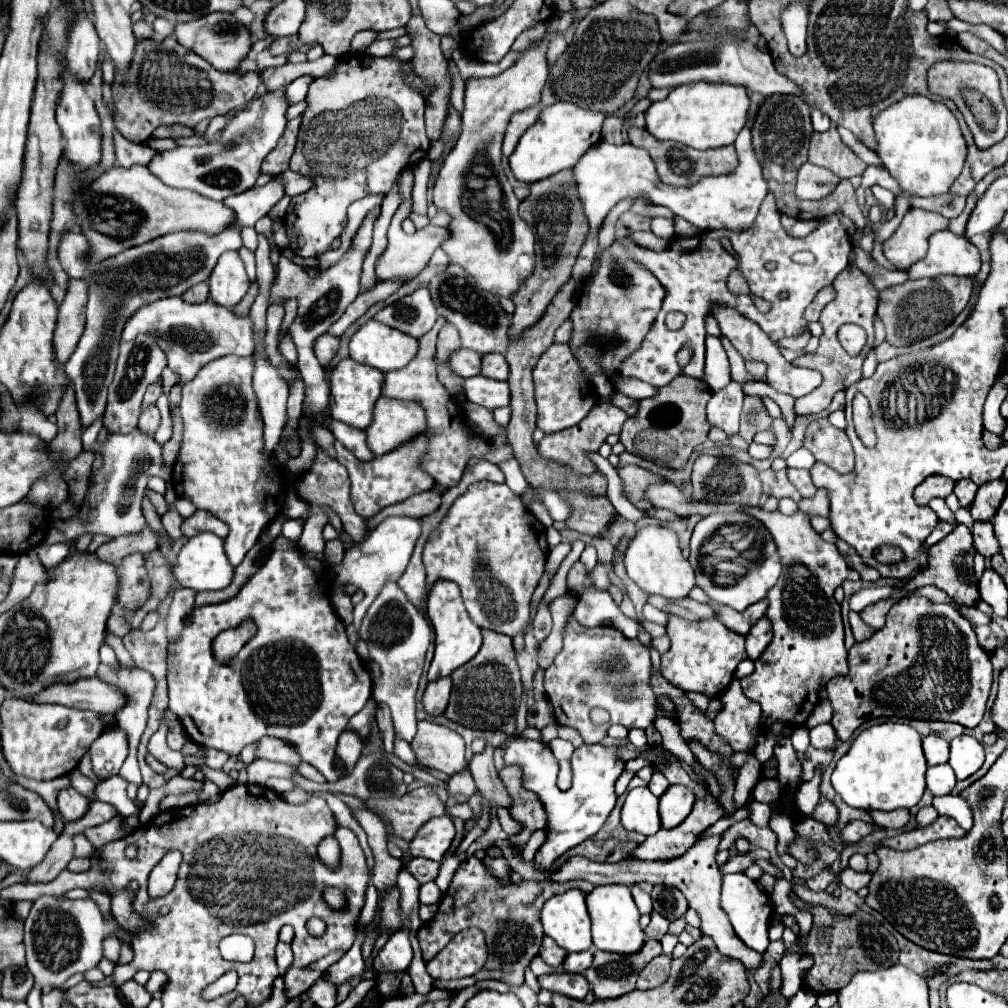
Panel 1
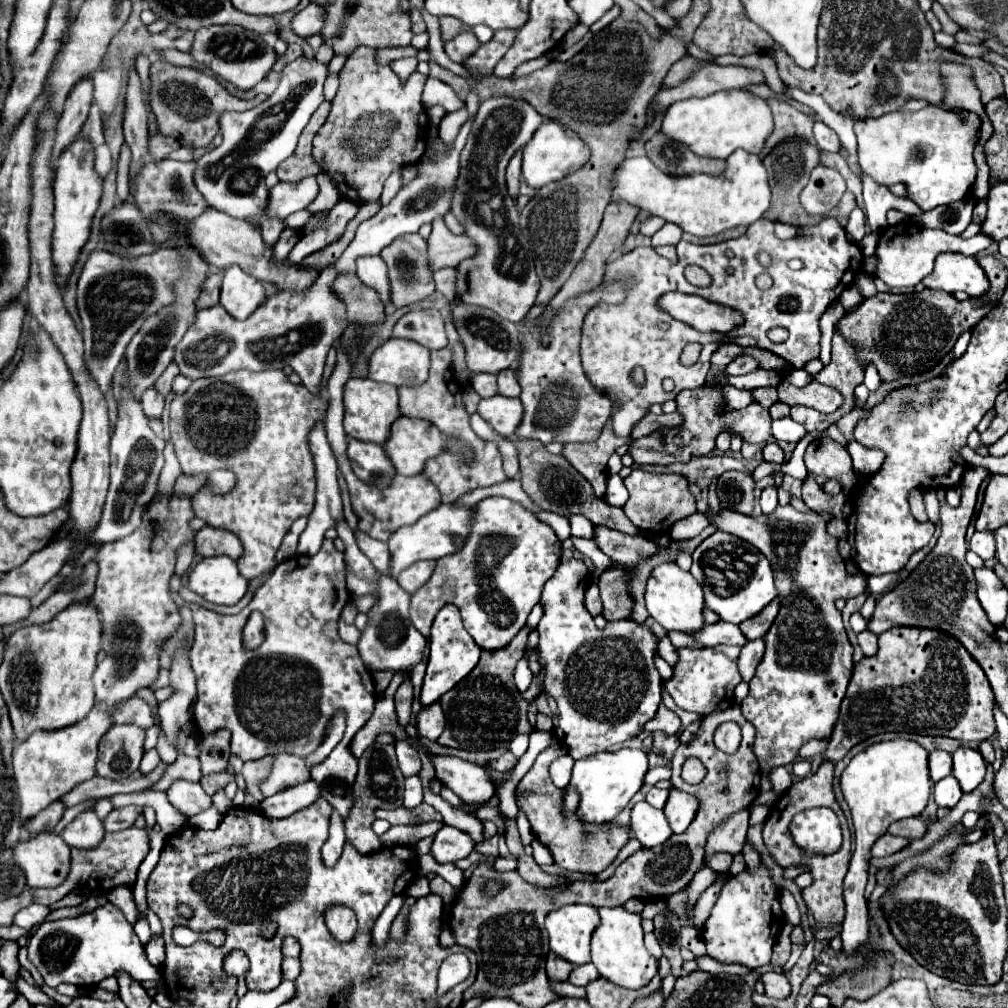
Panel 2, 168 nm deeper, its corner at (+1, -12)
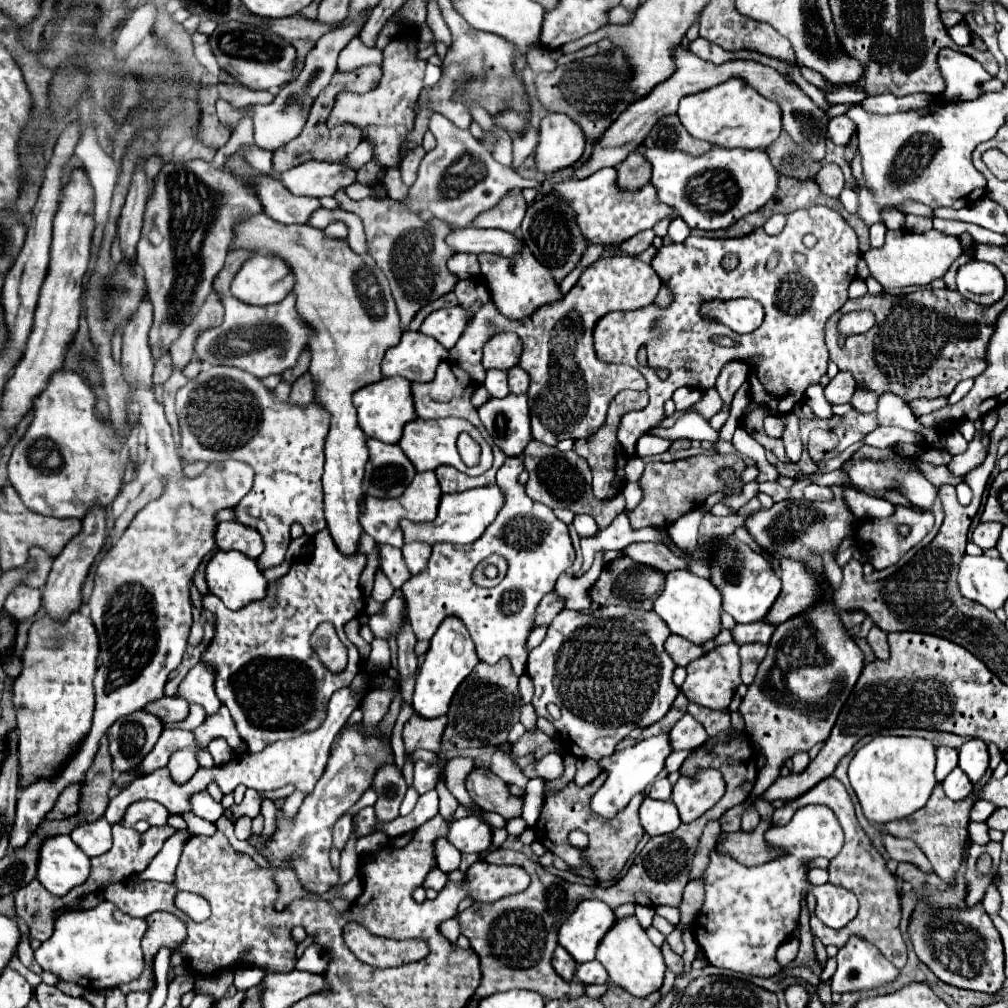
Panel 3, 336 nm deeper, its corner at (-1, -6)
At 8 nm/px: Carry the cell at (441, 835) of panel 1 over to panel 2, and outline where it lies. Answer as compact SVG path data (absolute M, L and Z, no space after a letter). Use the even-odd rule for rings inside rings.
M442 826L432 844L432 856L438 862L456 862L466 858L474 850L476 842L454 826Z

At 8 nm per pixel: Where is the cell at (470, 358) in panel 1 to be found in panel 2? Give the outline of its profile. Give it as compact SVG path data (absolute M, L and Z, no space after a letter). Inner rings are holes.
M474 374L474 376L472 376L472 388L474 388L482 398L488 398L488 396L498 394L496 374Z

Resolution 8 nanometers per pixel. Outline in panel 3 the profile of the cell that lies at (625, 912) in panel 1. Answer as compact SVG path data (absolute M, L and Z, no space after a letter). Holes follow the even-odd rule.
M626 916L626 918L618 918L612 928L606 932L606 936L600 940L598 950L596 950L596 960L608 970L608 976L614 984L622 986L624 990L628 990L630 994L644 998L650 992L660 990L662 980L664 980L664 956L660 952L660 948L656 948L644 928L640 926L640 922L636 920L636 916Z

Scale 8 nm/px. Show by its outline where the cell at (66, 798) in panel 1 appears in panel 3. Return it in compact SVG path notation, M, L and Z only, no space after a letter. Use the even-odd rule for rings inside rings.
M102 816L94 822L86 822L78 828L72 830L70 838L92 858L92 856L100 856L104 854L106 850L110 850L110 842L112 842L112 836L110 836L110 824L108 820Z

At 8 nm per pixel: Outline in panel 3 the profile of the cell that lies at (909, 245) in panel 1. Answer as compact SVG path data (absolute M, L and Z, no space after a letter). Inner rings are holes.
M906 228L888 230L886 242L882 248L870 248L864 252L864 260L870 268L870 274L884 286L884 288L902 288L902 286L926 286L934 278L942 278L954 260L962 254L962 244L956 236L930 230L924 234L910 232Z

